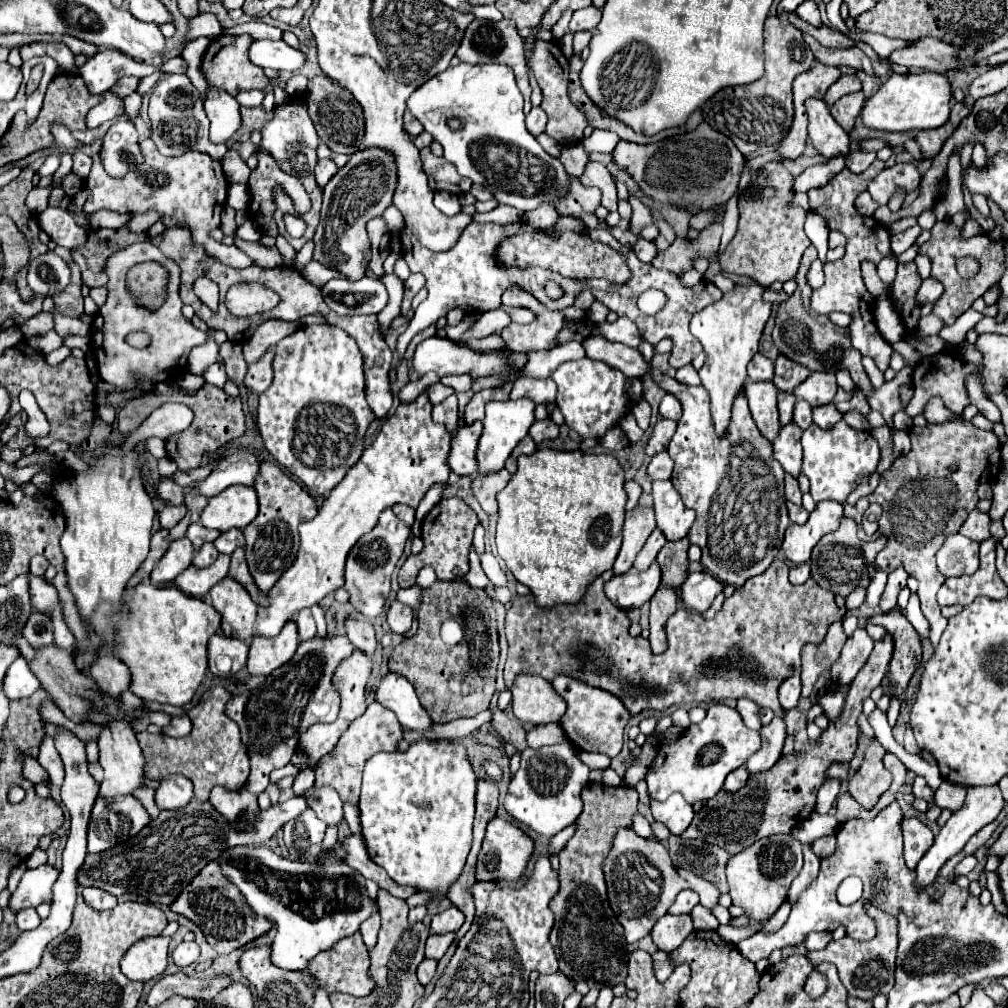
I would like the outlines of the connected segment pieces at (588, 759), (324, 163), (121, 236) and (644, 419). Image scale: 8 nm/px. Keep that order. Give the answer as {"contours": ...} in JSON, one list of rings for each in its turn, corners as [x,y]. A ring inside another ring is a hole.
{"contours":[[[[580,751],[579,758],[591,770],[608,768],[611,763],[611,759],[607,755],[602,754],[602,753]]],[[[319,159],[317,167],[315,167],[315,177],[317,177],[317,183],[321,187],[327,185],[327,181],[337,173],[337,165],[333,159]]],[[[125,227],[123,229],[95,229],[89,233],[89,239],[83,247],[75,249],[75,263],[81,267],[81,275],[83,275],[83,283],[89,285],[89,287],[105,287],[107,283],[107,273],[103,271],[103,263],[107,259],[107,255],[113,255],[117,249],[123,249],[131,243],[137,243],[137,241],[147,241],[147,235],[145,233],[129,233]]],[[[645,399],[637,401],[637,403],[633,405],[631,413],[635,415],[635,419],[637,419],[637,425],[639,425],[639,427],[645,431],[645,429],[649,427],[649,419],[651,419],[651,407],[649,407],[649,403],[647,403]]]]}

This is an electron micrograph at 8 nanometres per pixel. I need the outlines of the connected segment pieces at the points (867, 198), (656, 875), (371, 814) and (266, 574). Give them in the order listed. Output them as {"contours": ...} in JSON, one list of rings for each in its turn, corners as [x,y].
{"contours":[[[[864,191],[857,196],[855,205],[857,211],[865,217],[872,217],[879,207],[879,205],[873,201],[868,191]]],[[[619,829],[611,855],[605,859],[605,881],[607,881],[607,893],[609,903],[619,919],[619,923],[625,927],[625,939],[627,943],[637,943],[645,935],[651,933],[651,927],[661,919],[671,903],[675,901],[677,893],[683,889],[691,889],[701,897],[701,905],[707,909],[713,909],[719,903],[719,889],[697,877],[691,871],[677,869],[671,863],[671,857],[667,849],[657,839],[643,839],[633,829]]],[[[415,741],[405,753],[395,751],[373,755],[363,771],[359,801],[363,839],[369,857],[381,865],[399,885],[411,885],[419,893],[431,893],[431,903],[439,903],[447,897],[449,887],[463,873],[471,849],[475,791],[477,777],[471,769],[467,753],[461,745],[451,741]]],[[[259,459],[261,467],[255,479],[255,491],[259,497],[259,515],[249,523],[249,527],[243,529],[247,545],[247,563],[251,569],[251,575],[261,591],[269,591],[277,579],[281,579],[283,571],[291,567],[297,551],[299,551],[299,531],[297,527],[303,521],[311,521],[317,511],[317,499],[307,493],[297,481],[287,477],[287,473],[273,461]]]]}

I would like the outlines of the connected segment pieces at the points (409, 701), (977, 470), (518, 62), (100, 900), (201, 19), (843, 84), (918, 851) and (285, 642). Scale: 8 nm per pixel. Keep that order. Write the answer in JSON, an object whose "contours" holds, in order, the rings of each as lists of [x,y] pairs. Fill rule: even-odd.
{"contours":[[[[389,673],[381,681],[377,687],[377,701],[397,715],[405,731],[417,731],[423,735],[435,725],[431,723],[431,715],[423,711],[413,685],[399,673]]],[[[969,421],[913,427],[909,429],[909,437],[911,451],[895,459],[895,463],[881,475],[879,487],[869,497],[859,499],[857,505],[845,503],[845,515],[855,519],[861,539],[871,539],[865,537],[865,531],[861,529],[861,517],[873,501],[883,507],[879,533],[885,533],[889,543],[877,555],[875,567],[891,573],[903,565],[905,571],[919,581],[917,595],[921,601],[921,611],[931,623],[931,645],[937,647],[939,637],[947,627],[947,619],[941,617],[941,609],[935,599],[937,589],[945,581],[935,571],[935,551],[943,547],[943,539],[947,539],[947,535],[955,535],[959,531],[961,523],[965,523],[967,515],[977,507],[977,485],[989,467],[999,467],[1001,443],[993,431],[977,429]]],[[[475,19],[465,31],[461,47],[457,49],[457,57],[459,57],[459,61],[465,61],[465,63],[503,63],[503,65],[509,65],[515,71],[519,91],[525,97],[525,113],[531,111],[531,101],[529,101],[531,87],[529,87],[529,77],[527,77],[525,47],[523,47],[523,39],[517,33],[513,21],[503,19],[503,21],[495,23],[495,21],[479,21],[479,19]]],[[[85,887],[83,889],[83,899],[85,899],[87,905],[91,905],[97,911],[110,910],[117,905],[115,895],[105,893],[105,891],[99,891],[95,887]]],[[[201,13],[195,19],[191,19],[189,23],[189,33],[187,33],[187,41],[195,39],[195,37],[209,37],[215,39],[223,33],[223,27],[217,19],[217,15],[213,13]]],[[[841,75],[829,89],[827,89],[827,93],[825,93],[825,103],[827,105],[833,105],[839,97],[843,97],[843,95],[847,95],[847,93],[855,93],[855,91],[859,91],[861,89],[861,81],[859,81],[859,77],[857,75]]],[[[915,817],[903,819],[903,839],[905,839],[905,861],[909,869],[915,869],[919,859],[933,845],[931,829]]],[[[295,621],[285,623],[283,631],[275,635],[275,639],[253,637],[247,671],[251,675],[269,675],[271,671],[287,663],[291,655],[297,651],[297,647],[299,647],[299,633]]]]}

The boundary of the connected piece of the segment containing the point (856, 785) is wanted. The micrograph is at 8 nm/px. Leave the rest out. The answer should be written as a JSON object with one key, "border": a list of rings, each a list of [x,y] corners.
{"border":[[[873,741],[865,751],[863,765],[849,781],[849,793],[867,809],[871,809],[891,785],[891,773],[885,771],[881,763],[885,753],[887,751],[879,745],[879,741]]]}

